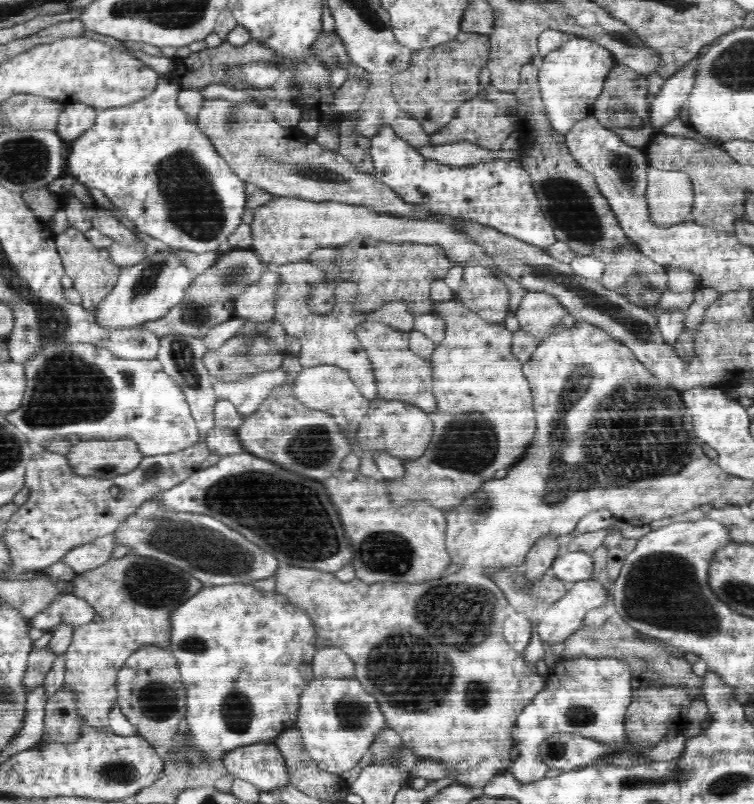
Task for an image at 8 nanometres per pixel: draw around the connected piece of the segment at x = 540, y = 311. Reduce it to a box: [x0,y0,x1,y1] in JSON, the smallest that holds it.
[515,291,567,343]

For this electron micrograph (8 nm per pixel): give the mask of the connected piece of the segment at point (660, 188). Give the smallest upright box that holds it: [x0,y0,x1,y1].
[646,167,695,230]

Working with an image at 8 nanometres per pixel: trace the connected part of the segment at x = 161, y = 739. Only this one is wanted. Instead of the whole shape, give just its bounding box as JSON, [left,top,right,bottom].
[116,645,186,747]

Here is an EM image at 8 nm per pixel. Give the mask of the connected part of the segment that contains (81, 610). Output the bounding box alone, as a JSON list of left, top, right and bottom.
[28,593,96,631]

